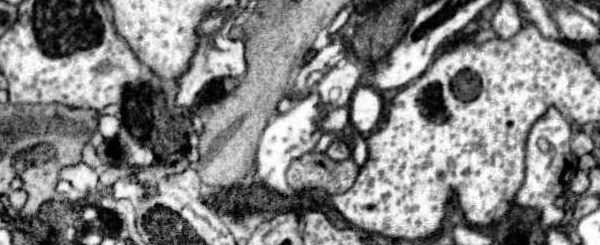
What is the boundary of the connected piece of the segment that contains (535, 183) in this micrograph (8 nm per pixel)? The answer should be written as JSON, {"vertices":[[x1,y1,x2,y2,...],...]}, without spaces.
{"vertices":[[550,107,530,129,526,139,526,179,520,191,516,193,514,203,526,209,536,209,540,213,540,221,548,227,554,227,562,221,564,209,554,205,554,199,568,191,570,179,578,171,578,159,570,151,570,123,560,115,558,109]]}

